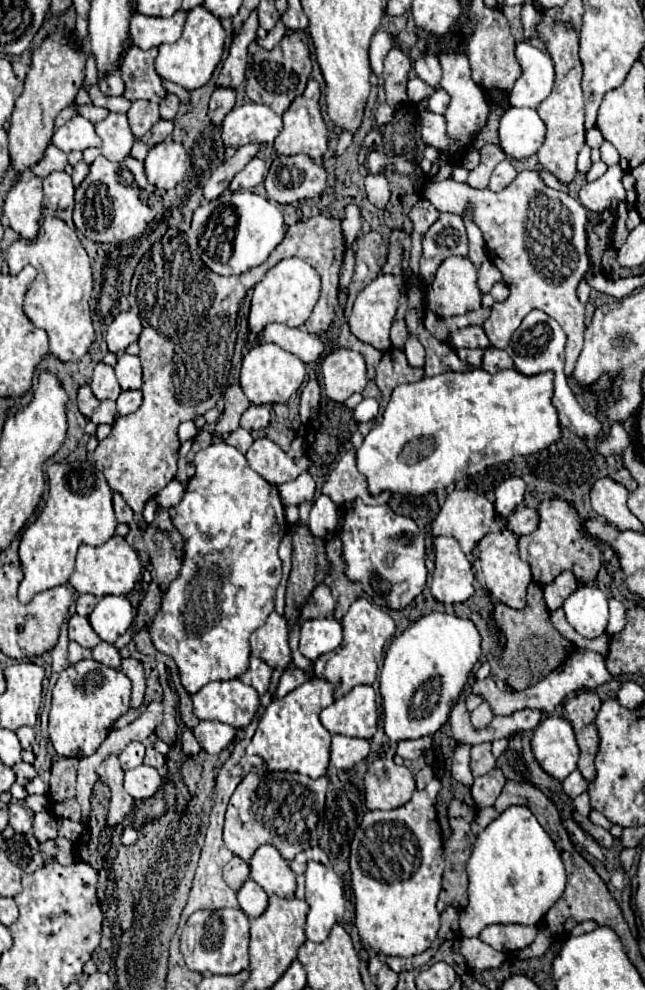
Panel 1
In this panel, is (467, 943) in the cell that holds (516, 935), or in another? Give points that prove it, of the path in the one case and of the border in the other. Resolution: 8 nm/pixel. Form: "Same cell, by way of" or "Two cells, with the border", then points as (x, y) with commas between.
Two cells, with the border (478, 937), (481, 938), (481, 941), (483, 943), (489, 944), (490, 946), (492, 946), (492, 948), (495, 948), (497, 951), (502, 951), (508, 954)

